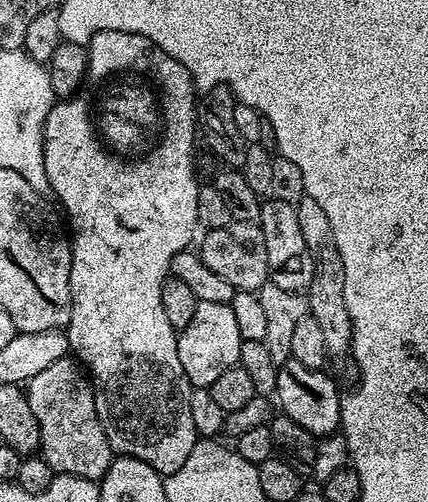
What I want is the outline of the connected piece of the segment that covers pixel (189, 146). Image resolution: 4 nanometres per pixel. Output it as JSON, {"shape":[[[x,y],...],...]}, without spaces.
{"shape":[[[100,31],[90,38],[88,52],[84,84],[73,95],[51,104],[43,127],[44,171],[50,180],[53,196],[58,196],[62,200],[63,207],[66,208],[65,216],[68,218],[68,229],[72,234],[70,322],[66,324],[64,332],[70,340],[73,356],[88,370],[88,376],[94,386],[96,415],[104,427],[104,435],[108,435],[110,448],[115,454],[135,457],[148,463],[148,467],[152,467],[157,473],[169,475],[180,471],[180,467],[184,467],[184,459],[192,455],[194,444],[200,439],[196,431],[196,423],[192,423],[192,386],[188,375],[184,375],[184,367],[180,367],[178,333],[172,327],[172,323],[168,323],[164,315],[164,303],[160,299],[160,291],[170,273],[172,259],[178,253],[187,252],[189,245],[186,244],[193,239],[194,229],[199,228],[196,199],[200,181],[194,178],[196,128],[190,121],[190,80],[186,78],[186,73],[182,73],[182,65],[176,63],[172,55],[160,51],[160,47],[156,47],[144,35],[124,31]]]}

